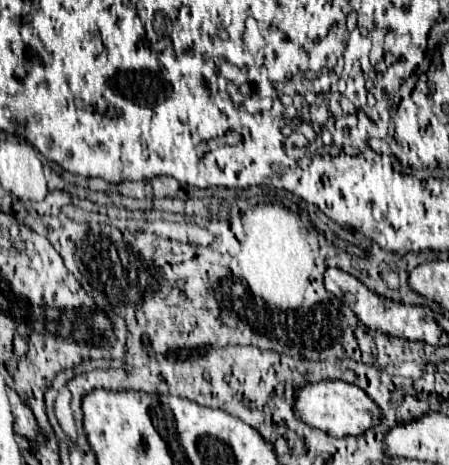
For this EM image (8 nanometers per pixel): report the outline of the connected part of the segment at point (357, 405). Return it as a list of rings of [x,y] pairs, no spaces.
[[[329,379],[319,383],[305,383],[295,387],[293,411],[303,419],[303,423],[321,429],[333,437],[347,437],[347,435],[361,435],[381,419],[381,409],[367,397],[363,389],[353,383],[341,379]]]

